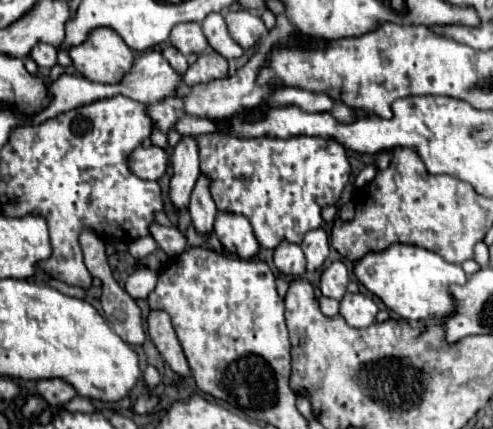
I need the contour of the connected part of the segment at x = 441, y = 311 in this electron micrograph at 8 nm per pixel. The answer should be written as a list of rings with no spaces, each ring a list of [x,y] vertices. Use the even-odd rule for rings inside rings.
[[[391,244],[385,250],[371,250],[355,262],[353,274],[357,280],[381,302],[397,312],[405,320],[435,320],[445,318],[455,310],[455,304],[447,292],[449,284],[463,284],[467,280],[459,264],[445,262],[439,254],[419,246]]]

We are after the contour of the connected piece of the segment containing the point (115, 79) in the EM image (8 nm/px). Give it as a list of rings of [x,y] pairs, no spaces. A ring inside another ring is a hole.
[[[97,28],[83,44],[69,48],[69,56],[77,72],[101,84],[119,84],[135,60],[123,38],[111,28]]]

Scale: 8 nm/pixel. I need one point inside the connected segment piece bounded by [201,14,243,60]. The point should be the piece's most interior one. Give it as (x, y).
(214, 28)

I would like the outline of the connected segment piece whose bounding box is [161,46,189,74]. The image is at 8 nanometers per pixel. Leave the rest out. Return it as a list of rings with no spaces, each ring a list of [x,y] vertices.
[[[167,46],[167,48],[163,48],[163,52],[161,52],[163,56],[165,56],[165,60],[179,72],[179,74],[183,74],[185,70],[187,70],[187,60],[185,60],[185,56],[175,48],[175,46]]]

